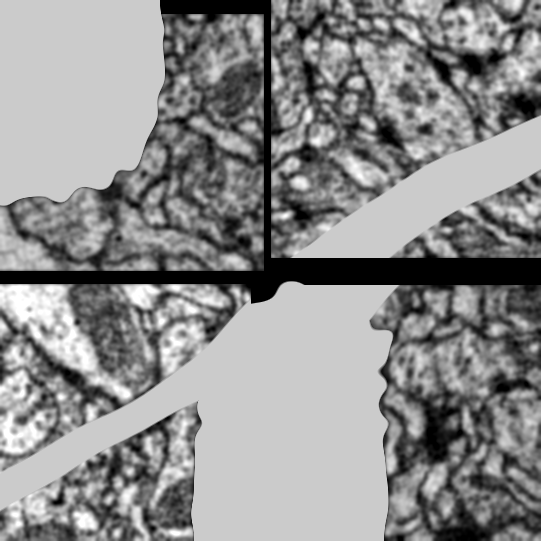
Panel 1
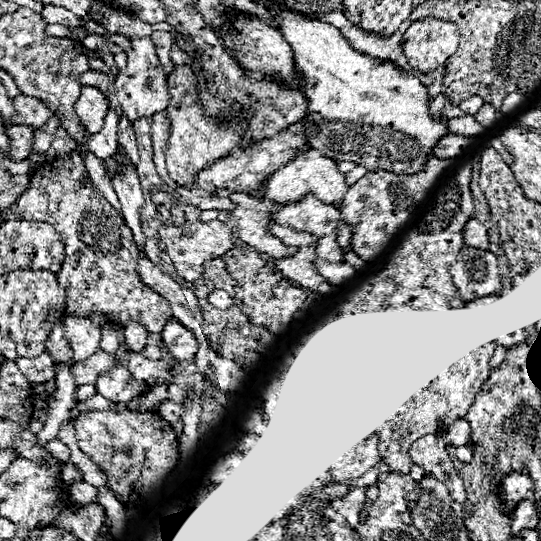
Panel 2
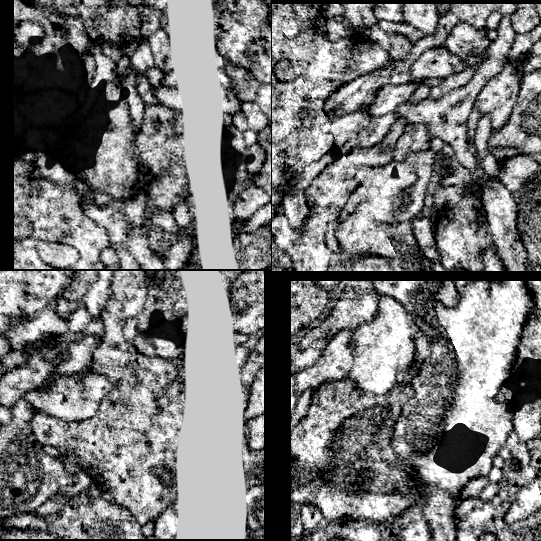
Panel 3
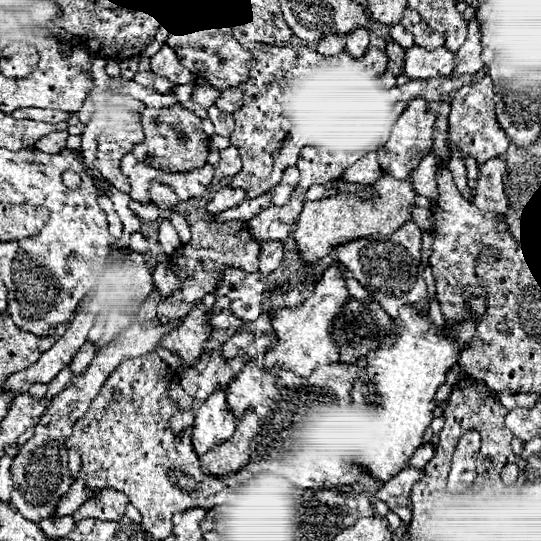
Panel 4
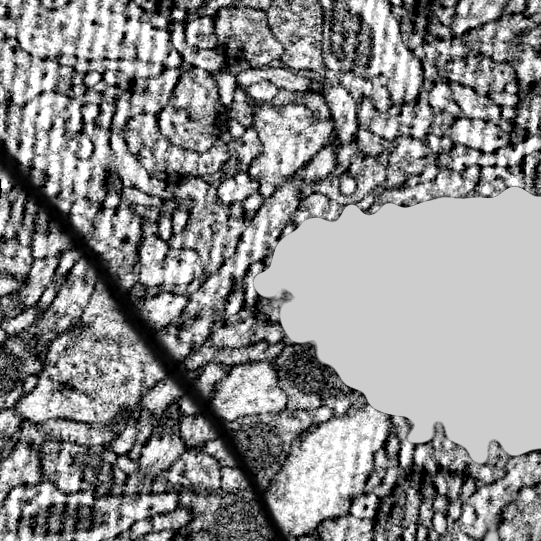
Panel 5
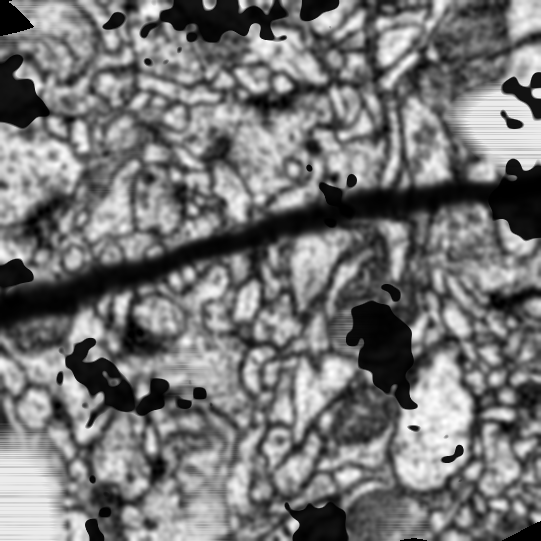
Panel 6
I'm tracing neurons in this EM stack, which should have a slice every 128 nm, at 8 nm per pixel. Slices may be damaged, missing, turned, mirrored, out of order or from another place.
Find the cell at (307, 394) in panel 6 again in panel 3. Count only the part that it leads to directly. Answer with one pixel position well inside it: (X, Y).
(384, 347)

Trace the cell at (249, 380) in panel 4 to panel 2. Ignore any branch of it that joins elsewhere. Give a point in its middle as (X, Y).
(304, 214)

